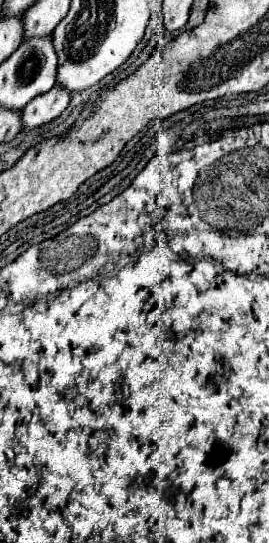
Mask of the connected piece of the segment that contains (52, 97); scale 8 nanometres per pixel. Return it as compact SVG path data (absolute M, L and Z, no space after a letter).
M54 85L50 91L34 97L24 107L24 127L34 129L34 127L54 121L68 107L70 99L72 99L70 91L60 85Z

